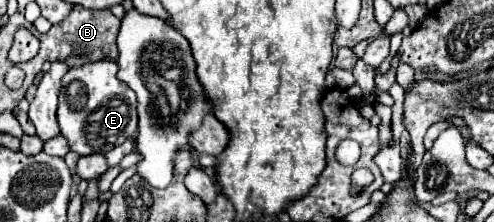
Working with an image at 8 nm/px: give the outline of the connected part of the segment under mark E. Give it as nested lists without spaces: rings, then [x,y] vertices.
[[[102,59],[72,67],[64,75],[58,103],[58,123],[60,133],[70,145],[70,151],[78,155],[108,153],[126,139],[134,137],[138,129],[136,93],[126,83],[122,83],[116,73],[118,63],[112,59]]]

